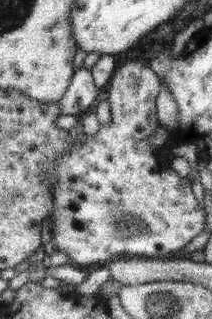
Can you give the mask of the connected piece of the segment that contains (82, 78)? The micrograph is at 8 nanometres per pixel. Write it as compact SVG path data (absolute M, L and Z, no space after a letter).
M81 66L72 74L64 95L57 101L60 114L80 116L96 103L99 88L93 82L91 71Z

